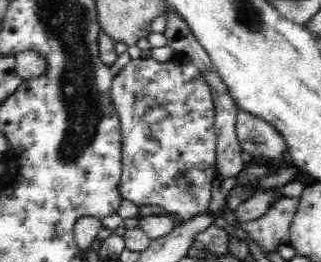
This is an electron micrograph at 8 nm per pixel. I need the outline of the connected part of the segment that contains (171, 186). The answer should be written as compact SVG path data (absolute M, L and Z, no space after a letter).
M187 57L167 63L135 59L114 75L110 94L120 117L122 133L121 198L137 206L159 206L182 221L203 214L210 205L211 185L218 175L214 101L210 87L199 76L198 68Z

